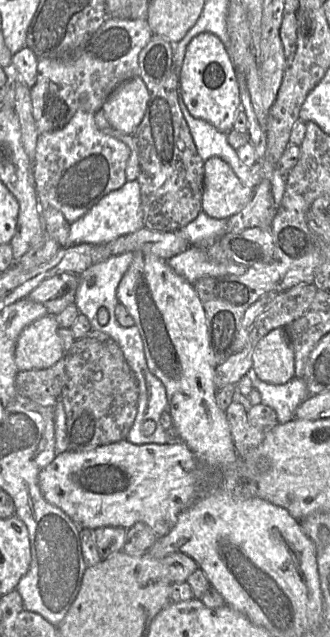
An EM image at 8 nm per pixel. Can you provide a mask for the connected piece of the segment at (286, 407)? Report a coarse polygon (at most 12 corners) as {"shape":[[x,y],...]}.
{"shape":[[247,374],[262,404],[278,423],[295,419],[310,395],[303,379],[274,385]]}

